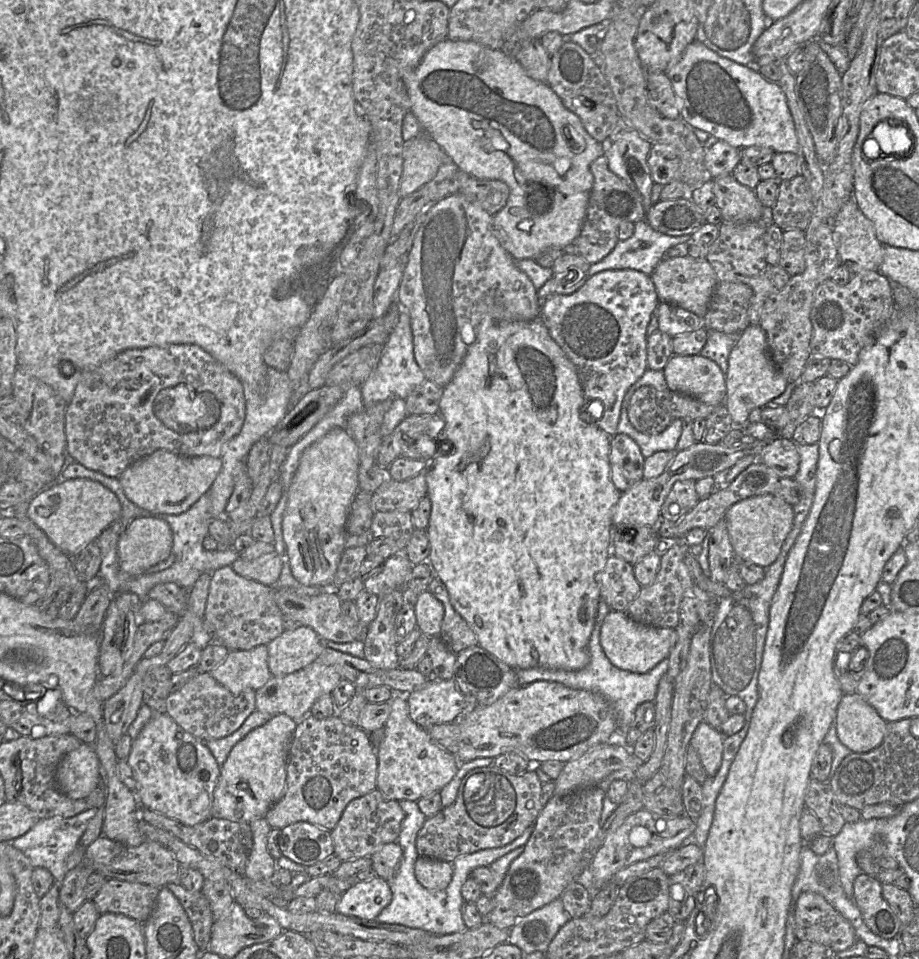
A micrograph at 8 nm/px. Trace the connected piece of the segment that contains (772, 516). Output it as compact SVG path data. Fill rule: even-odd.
M771 494L753 496L735 503L724 519L736 558L763 568L770 566L793 528L794 514L793 506Z

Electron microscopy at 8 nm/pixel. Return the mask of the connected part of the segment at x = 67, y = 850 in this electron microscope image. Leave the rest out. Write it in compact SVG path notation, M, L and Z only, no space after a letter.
M91 808L70 818L53 816L46 819L39 819L28 832L12 840L11 844L28 857L34 868L46 868L57 883L62 883L66 873L69 871L67 869L66 859L76 848L89 821L96 813L97 809Z

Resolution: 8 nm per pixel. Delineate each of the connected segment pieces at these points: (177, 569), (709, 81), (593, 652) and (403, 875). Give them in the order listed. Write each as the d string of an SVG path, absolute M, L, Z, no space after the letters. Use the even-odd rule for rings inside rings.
M208 493L203 494L188 510L185 512L182 512L180 514L162 514L158 515L162 519L164 519L170 526L170 529L172 531L172 537L173 537L173 545L171 549L171 554L174 555L175 561L174 563L158 572L154 572L151 574L142 574L137 577L130 577L127 574L125 574L120 568L119 568L119 562L118 562L118 556L116 557L117 563L118 563L118 579L119 579L119 592L132 592L138 597L139 603L137 607L133 607L133 603L131 603L131 610L135 615L135 621L136 624L139 626L141 623L143 623L143 618L140 615L140 605L142 601L144 601L146 598L148 598L149 591L157 584L160 583L166 583L166 582L173 582L182 589L191 589L197 579L206 572L214 572L216 569L219 569L223 566L232 565L232 563L236 560L239 553L235 552L233 548L227 548L226 550L206 550L203 546L203 539L205 536L209 535L208 528L209 524L212 521L213 517L211 514L211 502Z
M694 40L669 67L666 74L679 100L680 119L689 126L707 132L740 150L750 146L761 146L771 148L775 153L798 153L798 137L785 94L777 83L765 79L758 68L743 66L721 57L701 42Z
M600 599L595 624L588 644L590 662L585 668L577 671L568 671L535 667L523 670L517 669L516 672L519 685L528 685L535 681L554 681L571 689L586 690L602 696L612 708L619 731L623 734L632 724L637 707L644 702L655 701L659 681L667 673L669 660L668 658L663 659L654 668L643 674L629 672L614 666L606 657L600 643L601 627L610 611L608 604L603 599Z
M402 800L399 801L399 804L404 812L404 820L397 842L403 850L403 857L396 874L388 880L392 891L392 900L377 916L376 922L379 924L395 924L422 929L434 935L448 935L464 931L466 929L462 918L464 900L461 895L463 883L477 867L489 867L494 861L510 851L520 846L525 846L531 836L534 825L528 827L522 835L505 846L483 849L458 856L452 862L453 876L447 888L442 891L431 891L423 887L415 876L415 863L419 857L416 849L417 834L424 825L427 817L421 812L416 801Z

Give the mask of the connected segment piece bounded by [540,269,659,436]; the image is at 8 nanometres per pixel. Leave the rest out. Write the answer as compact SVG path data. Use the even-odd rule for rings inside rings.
M633 269L605 270L593 276L589 276L586 282L571 294L560 294L542 300L540 307L540 318L549 331L552 339L561 347L567 358L574 364L576 372L584 392L584 404L580 411L580 417L587 423L594 424L604 430L610 436L617 434L617 426L621 414L621 406L625 394L629 388L636 383L644 374L647 366L647 326L652 314L657 309L659 299L649 275Z

